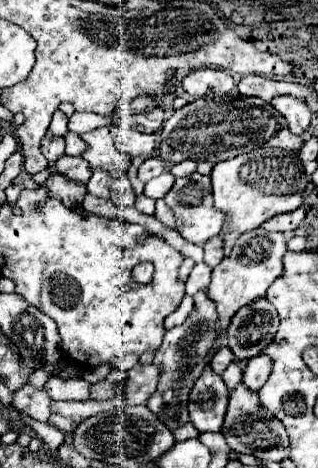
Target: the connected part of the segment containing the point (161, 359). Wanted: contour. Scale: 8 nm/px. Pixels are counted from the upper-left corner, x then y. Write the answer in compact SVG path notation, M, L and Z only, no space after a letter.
M198 291L194 295L194 309L188 319L182 325L166 331L164 341L154 355L154 363L162 365L162 375L158 377L158 391L154 391L146 407L158 415L158 419L162 419L170 431L188 423L190 387L194 387L198 375L202 375L206 369L206 351L214 347L214 335L218 335L218 313L214 311L214 303L210 303L206 291Z

